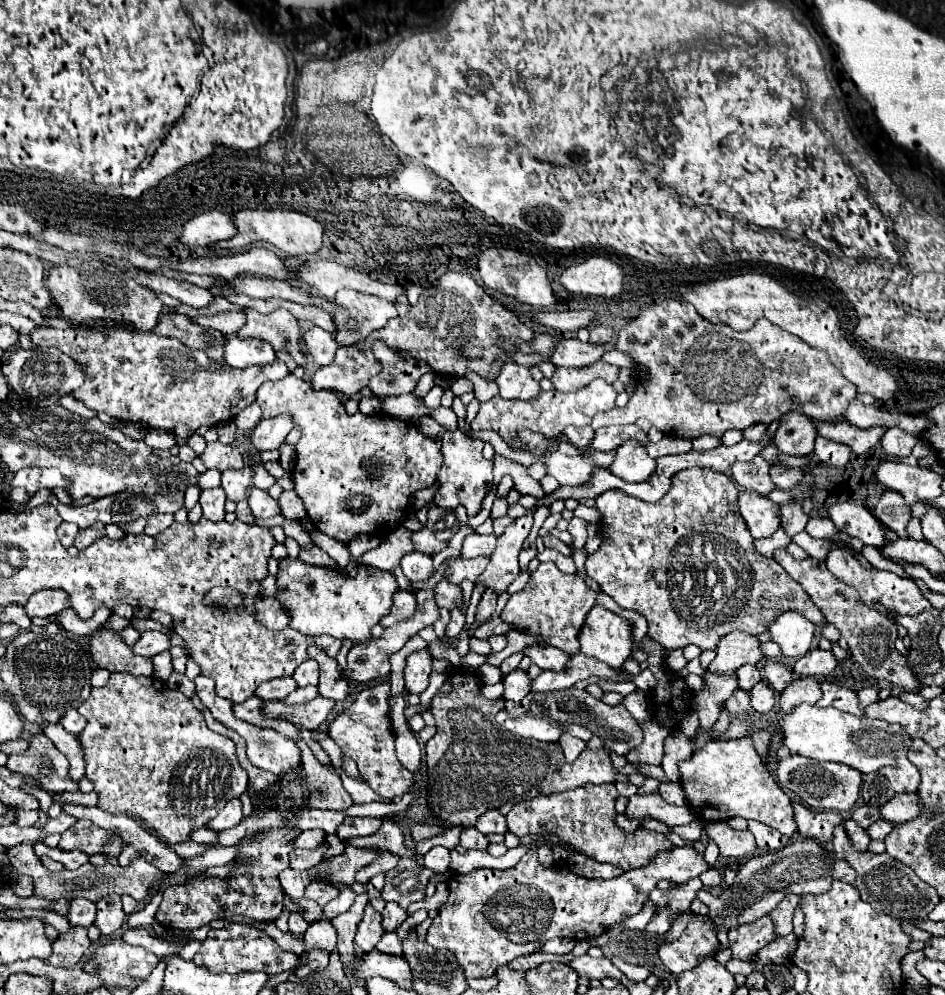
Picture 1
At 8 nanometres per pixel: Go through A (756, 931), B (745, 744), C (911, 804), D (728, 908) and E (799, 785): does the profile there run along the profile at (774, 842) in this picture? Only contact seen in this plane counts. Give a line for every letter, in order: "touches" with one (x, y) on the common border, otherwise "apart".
A: apart
B: touches (770, 827)
C: apart
D: touches (776, 850)
E: apart

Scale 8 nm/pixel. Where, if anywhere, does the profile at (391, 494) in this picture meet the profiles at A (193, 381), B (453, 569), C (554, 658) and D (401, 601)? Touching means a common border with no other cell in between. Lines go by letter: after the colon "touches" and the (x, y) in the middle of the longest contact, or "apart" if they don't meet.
A: touches (267, 381)
B: apart
C: apart
D: apart

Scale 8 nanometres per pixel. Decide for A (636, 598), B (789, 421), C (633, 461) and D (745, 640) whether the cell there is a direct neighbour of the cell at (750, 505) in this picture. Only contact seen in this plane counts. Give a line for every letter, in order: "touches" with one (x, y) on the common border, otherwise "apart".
A: touches (741, 517)
B: apart
C: apart
D: apart

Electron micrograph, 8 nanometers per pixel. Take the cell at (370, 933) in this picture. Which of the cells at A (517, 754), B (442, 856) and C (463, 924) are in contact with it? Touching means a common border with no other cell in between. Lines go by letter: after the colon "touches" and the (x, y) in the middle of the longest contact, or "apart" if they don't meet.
A: apart
B: apart
C: apart

